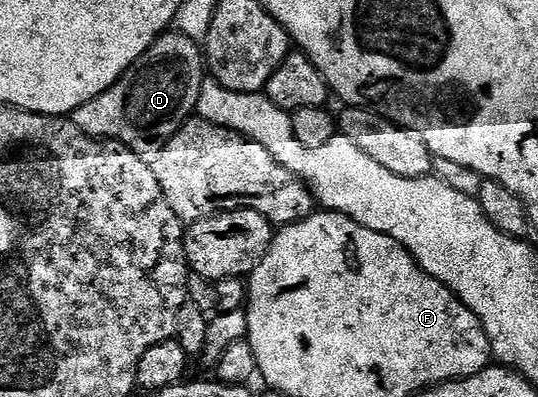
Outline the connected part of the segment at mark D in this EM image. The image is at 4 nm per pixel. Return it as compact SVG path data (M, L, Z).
M166 32L143 52L127 68L127 72L111 88L107 88L97 98L87 100L79 108L72 112L72 120L75 128L79 128L89 138L108 140L110 142L122 142L135 156L139 156L145 162L152 163L154 158L163 152L163 148L173 139L175 132L187 121L194 117L197 101L199 100L199 88L207 77L207 63L202 47L192 42L187 36L176 32Z

